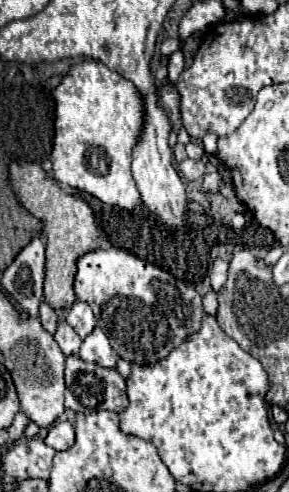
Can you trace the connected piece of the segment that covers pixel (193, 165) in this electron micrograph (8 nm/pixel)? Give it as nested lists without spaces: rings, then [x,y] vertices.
[[[203,153],[203,157],[199,161],[193,161],[193,159],[185,159],[179,163],[179,169],[181,173],[187,177],[187,179],[201,179],[205,175],[205,167],[209,163],[209,153]]]

